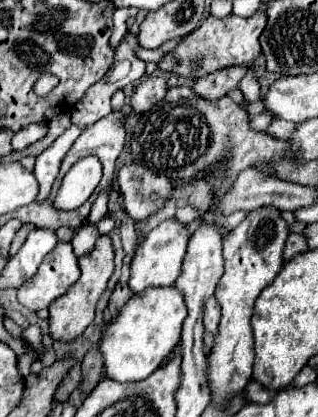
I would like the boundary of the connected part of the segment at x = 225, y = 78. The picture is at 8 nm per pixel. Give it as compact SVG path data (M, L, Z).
M229 67L229 69L219 69L203 79L197 79L193 89L197 95L203 99L215 101L227 95L231 89L237 89L241 77L247 73L247 67Z

